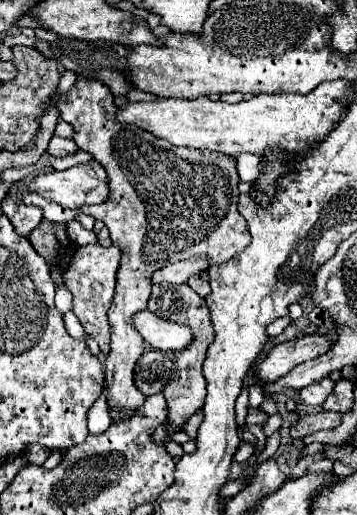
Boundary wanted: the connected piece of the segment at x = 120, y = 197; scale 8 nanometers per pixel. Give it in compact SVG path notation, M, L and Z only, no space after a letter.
M77 80L75 86L63 96L59 102L59 112L65 122L69 122L75 128L73 140L81 150L87 150L93 154L93 158L105 166L109 174L109 188L111 198L105 204L99 206L85 206L77 210L65 210L54 202L45 200L35 192L26 193L23 202L43 208L43 216L51 222L71 222L79 214L89 214L97 220L103 220L105 226L111 232L111 240L115 246L121 248L121 268L117 274L117 288L115 298L109 308L109 324L111 324L111 352L105 360L105 382L107 382L107 402L113 406L111 418L119 420L123 416L129 416L135 408L139 408L145 402L143 392L135 386L133 370L137 360L141 358L143 350L143 336L133 326L133 316L147 308L147 300L151 296L151 274L165 264L187 260L191 256L207 254L211 258L211 264L227 262L235 254L241 254L249 242L251 234L247 230L245 218L237 212L237 200L239 200L239 174L237 174L237 160L233 156L215 154L211 150L191 150L191 148L177 148L169 144L163 138L155 138L151 132L141 130L137 126L123 126L117 122L117 104L111 90L101 80Z

